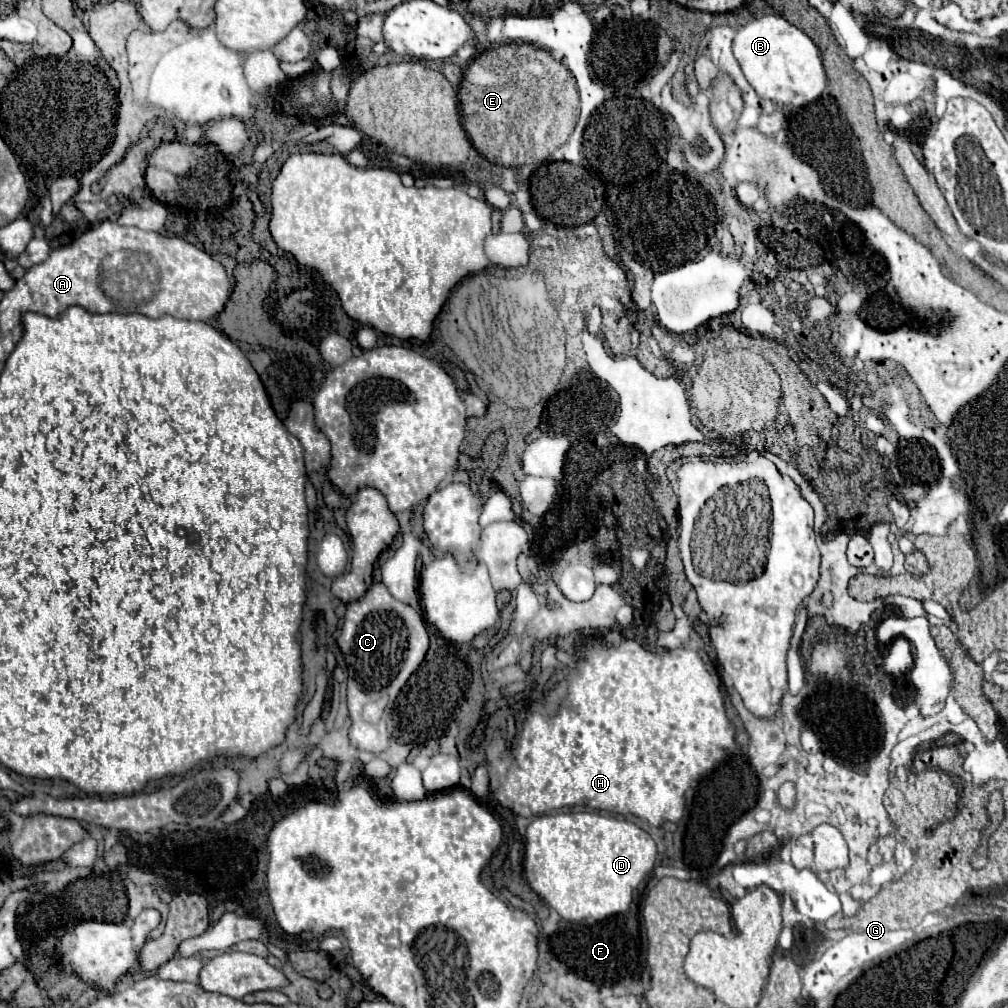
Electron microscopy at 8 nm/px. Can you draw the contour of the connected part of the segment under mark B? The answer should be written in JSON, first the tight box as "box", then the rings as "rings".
{"box":[733,15,825,107],"rings":[[[763,15],[743,25],[733,39],[733,53],[757,95],[777,105],[803,107],[819,99],[825,89],[825,71],[817,45],[781,15]]]}

